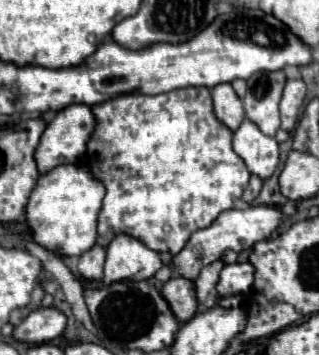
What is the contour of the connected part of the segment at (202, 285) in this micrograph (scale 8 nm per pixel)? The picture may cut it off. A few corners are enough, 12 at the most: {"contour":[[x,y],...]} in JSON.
{"contour":[[223,260],[209,264],[197,276],[197,300],[215,306]]}

